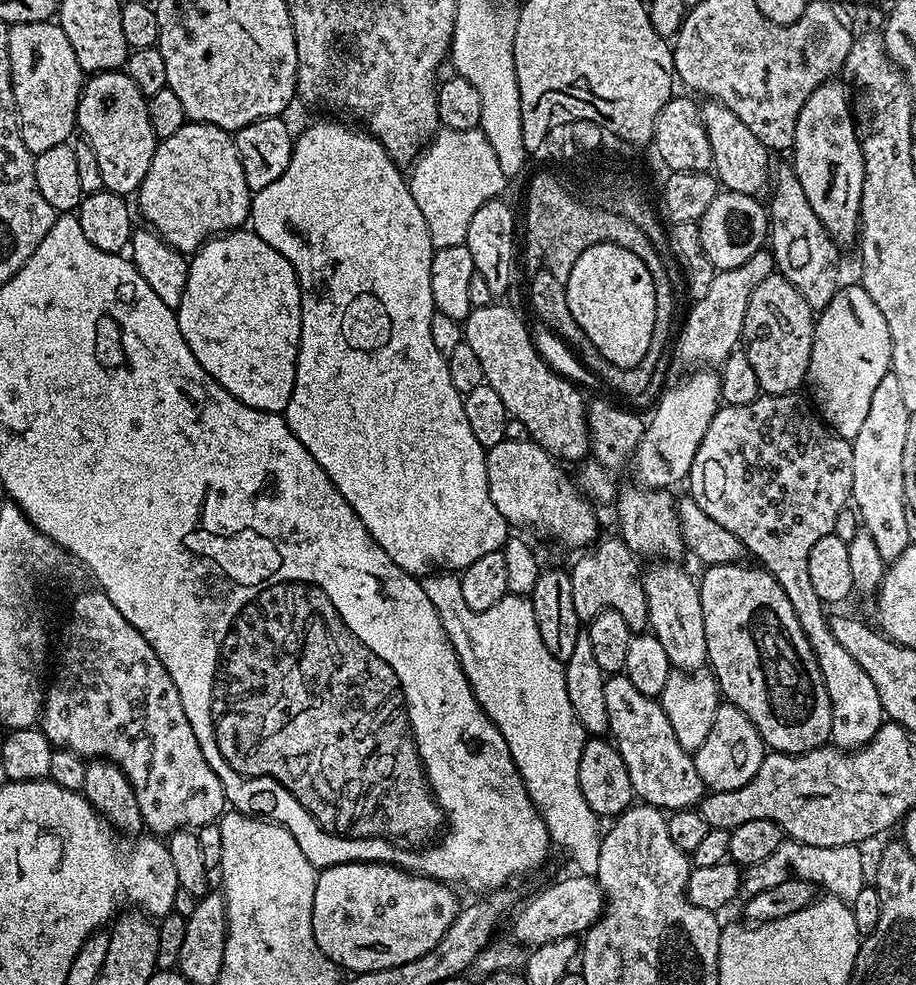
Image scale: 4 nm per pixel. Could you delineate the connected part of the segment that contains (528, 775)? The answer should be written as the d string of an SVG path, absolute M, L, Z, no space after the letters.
M433 574L423 577L422 583L426 590L426 598L430 598L458 654L458 662L470 682L474 698L480 703L490 722L498 726L502 738L506 738L506 746L510 746L510 758L514 758L514 766L518 766L518 774L542 822L546 822L549 841L555 847L557 844L568 851L576 863L575 871L579 875L595 878L598 874L598 854L602 839L601 821L586 803L582 786L578 786L578 762L582 762L586 733L578 722L574 706L570 706L570 698L566 694L563 663L550 654L542 640L542 634L539 633L531 599L528 596L507 594L500 601L494 602L489 609L472 612L470 606L463 601L459 575Z

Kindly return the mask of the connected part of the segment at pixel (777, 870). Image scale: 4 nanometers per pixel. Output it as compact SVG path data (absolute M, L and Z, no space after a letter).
M785 840L770 854L770 858L762 858L762 862L747 865L742 876L742 892L745 897L758 894L762 890L770 890L781 882L791 880L809 880L814 886L828 892L839 889L843 894L857 892L865 887L864 856L861 849L854 844L846 846L808 846L797 840Z

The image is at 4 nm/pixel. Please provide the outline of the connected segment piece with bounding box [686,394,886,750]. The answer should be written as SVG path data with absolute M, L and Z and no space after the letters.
M762 394L754 402L750 402L746 406L730 406L729 404L721 406L714 414L714 418L706 430L706 438L702 438L702 442L698 446L698 454L694 454L694 462L688 471L686 484L687 487L692 487L689 489L694 502L698 502L698 506L702 506L702 510L706 510L706 514L710 514L710 518L714 518L714 522L719 522L724 529L730 530L730 534L737 536L744 543L745 549L751 555L753 552L760 559L757 561L775 578L778 586L782 586L786 598L790 598L790 606L794 606L794 614L798 614L798 622L802 626L802 630L806 634L806 638L816 655L818 670L822 670L822 682L826 682L826 694L830 694L830 710L832 711L832 717L830 718L831 743L838 748L855 750L866 746L872 741L874 734L878 734L880 725L885 723L886 720L884 707L878 698L878 690L874 690L874 682L870 682L870 677L866 675L866 670L862 670L862 666L858 666L858 662L854 662L853 656L839 644L838 638L834 638L834 632L830 630L828 625L829 615L824 614L826 605L824 601L818 598L818 594L814 591L814 586L810 582L810 549L821 538L833 535L834 521L838 519L838 510L849 507L852 498L852 483L854 482L854 454L852 453L851 440L842 438L838 433L833 432L820 419L819 415L809 407L806 400L805 404L800 394L789 394L787 396Z

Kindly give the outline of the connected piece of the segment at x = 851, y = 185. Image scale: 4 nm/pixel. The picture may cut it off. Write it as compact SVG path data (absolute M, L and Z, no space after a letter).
M831 78L819 84L810 98L806 98L806 106L802 106L794 130L790 164L798 182L802 182L802 190L806 190L810 210L818 214L818 222L826 226L837 245L844 246L851 240L853 243L860 231L864 155L860 149L861 137L854 119L854 108L851 103L848 105L849 89L844 89L838 81Z

